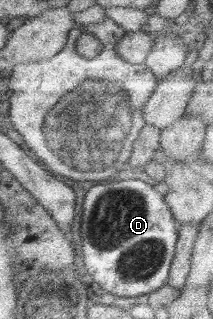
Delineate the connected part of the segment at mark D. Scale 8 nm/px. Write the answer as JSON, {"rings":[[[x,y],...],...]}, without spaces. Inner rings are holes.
{"rings":[[[121,180],[121,182],[107,182],[107,184],[95,184],[95,186],[91,186],[85,192],[83,200],[81,200],[81,228],[79,228],[79,232],[81,232],[83,269],[87,272],[87,278],[91,278],[93,284],[97,284],[101,290],[105,290],[105,292],[109,292],[113,296],[125,296],[125,298],[129,298],[129,296],[139,296],[157,290],[157,288],[166,283],[170,262],[174,255],[177,230],[175,219],[171,215],[169,207],[165,204],[163,194],[151,185],[141,180]]]}

